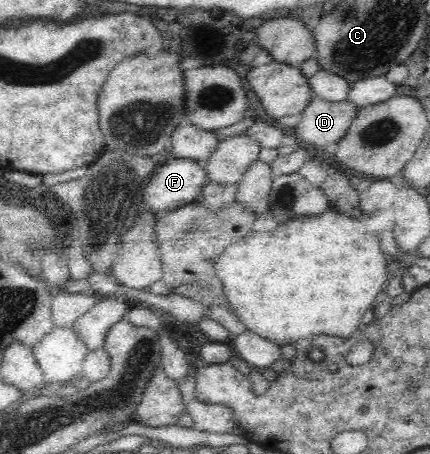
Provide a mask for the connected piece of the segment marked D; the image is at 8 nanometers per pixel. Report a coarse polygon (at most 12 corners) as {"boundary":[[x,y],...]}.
{"boundary":[[313,97],[293,131],[323,150],[347,133],[359,110]]}

